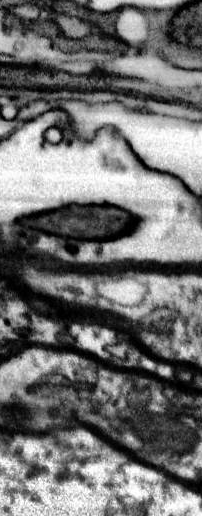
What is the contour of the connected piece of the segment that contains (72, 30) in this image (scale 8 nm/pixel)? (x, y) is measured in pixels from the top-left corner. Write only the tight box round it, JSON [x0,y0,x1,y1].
[58,16,90,38]

